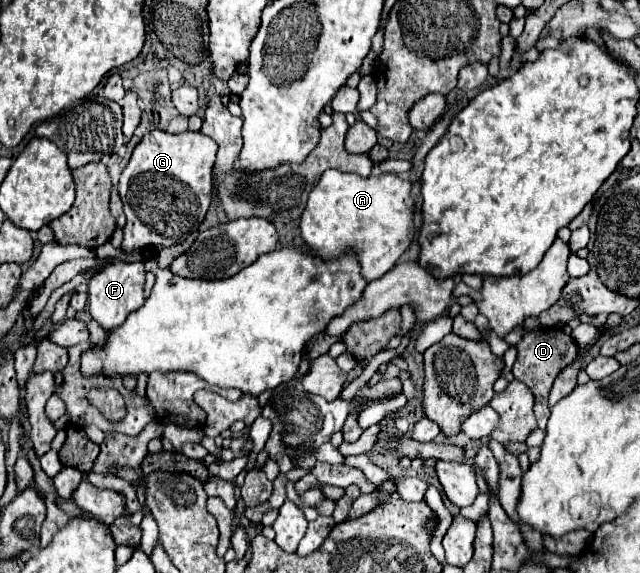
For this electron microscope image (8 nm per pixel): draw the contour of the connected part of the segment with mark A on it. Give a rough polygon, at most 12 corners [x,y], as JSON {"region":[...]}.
{"region":[[328,169],[300,231],[388,273],[416,233],[412,181]]}

